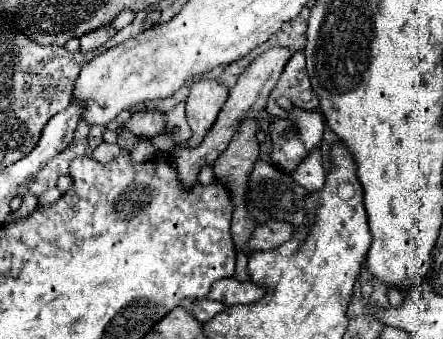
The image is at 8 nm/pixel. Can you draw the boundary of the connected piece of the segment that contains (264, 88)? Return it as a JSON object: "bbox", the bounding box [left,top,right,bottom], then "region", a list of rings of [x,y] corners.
{"bbox":[173,48,291,186],"region":[[[269,48],[265,50],[261,56],[257,56],[249,66],[247,70],[239,76],[237,84],[229,90],[229,98],[227,102],[223,104],[221,112],[219,112],[219,118],[217,122],[213,124],[213,128],[205,134],[203,142],[193,148],[193,150],[187,150],[187,148],[175,148],[173,150],[173,160],[177,164],[177,170],[179,170],[179,180],[185,184],[185,186],[193,186],[197,182],[197,176],[199,176],[199,170],[203,164],[213,164],[217,160],[217,156],[227,148],[229,140],[233,138],[233,132],[237,130],[239,122],[245,120],[245,118],[256,118],[259,120],[272,120],[271,116],[265,112],[265,106],[267,106],[267,98],[271,94],[271,90],[275,88],[287,60],[291,58],[291,52],[287,48]]]}

